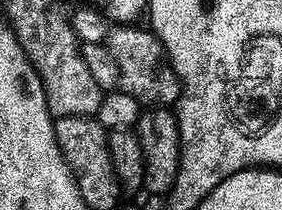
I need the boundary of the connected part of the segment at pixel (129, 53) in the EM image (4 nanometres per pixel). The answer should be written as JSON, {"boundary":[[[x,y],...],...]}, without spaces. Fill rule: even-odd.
{"boundary":[[[138,25],[111,26],[110,36],[104,39],[112,57],[116,57],[116,65],[120,69],[118,87],[126,94],[131,94],[143,108],[173,108],[182,94],[182,84],[178,82],[178,74],[174,71],[170,60],[166,58],[164,45],[155,37],[153,30],[141,31]]]}

